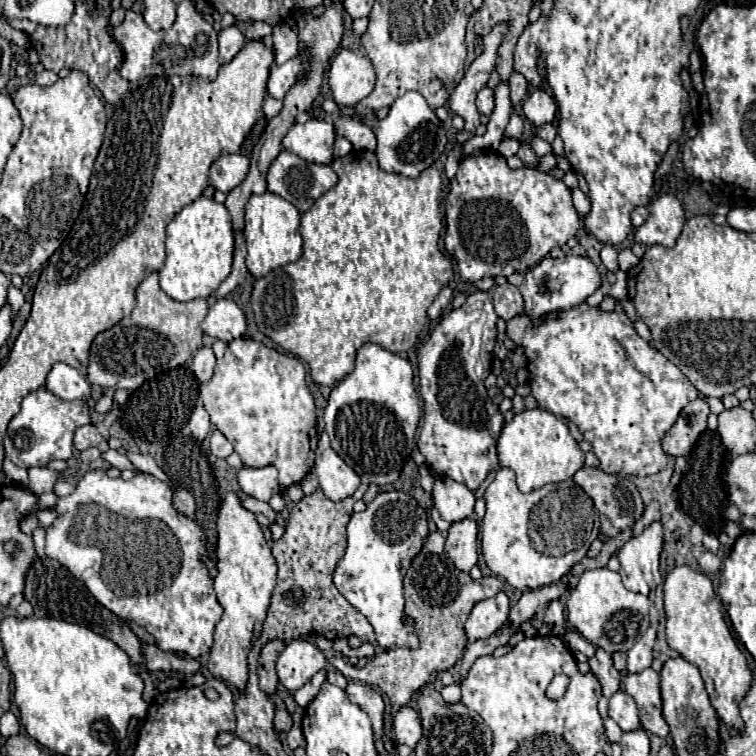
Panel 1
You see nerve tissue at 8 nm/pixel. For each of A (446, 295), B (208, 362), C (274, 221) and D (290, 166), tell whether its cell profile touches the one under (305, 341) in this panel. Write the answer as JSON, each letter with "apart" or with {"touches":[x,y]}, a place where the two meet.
{"A":{"touches":[432,303]},"B":"apart","C":{"touches":[293,260]},"D":{"touches":[326,191]}}

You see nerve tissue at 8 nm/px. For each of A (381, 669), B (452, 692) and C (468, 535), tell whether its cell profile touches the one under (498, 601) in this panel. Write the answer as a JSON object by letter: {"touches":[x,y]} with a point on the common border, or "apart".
{"A":{"touches":[470,611]},"B":"apart","C":"apart"}

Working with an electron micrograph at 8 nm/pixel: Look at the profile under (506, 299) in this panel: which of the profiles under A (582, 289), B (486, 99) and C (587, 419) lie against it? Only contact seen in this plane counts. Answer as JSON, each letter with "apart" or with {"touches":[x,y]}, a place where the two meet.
{"A":{"touches":[524,299]},"B":"apart","C":{"touches":[513,316]}}

